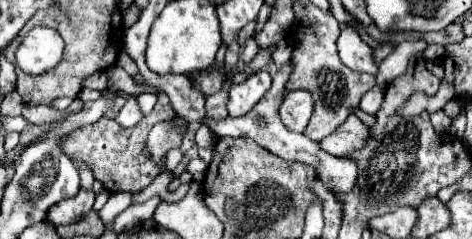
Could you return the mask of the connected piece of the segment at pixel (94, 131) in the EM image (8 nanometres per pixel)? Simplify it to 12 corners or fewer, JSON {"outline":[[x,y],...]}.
{"outline":[[157,94],[135,128],[101,120],[63,140],[109,192],[139,192],[161,172],[143,154],[147,132],[173,118]]}

